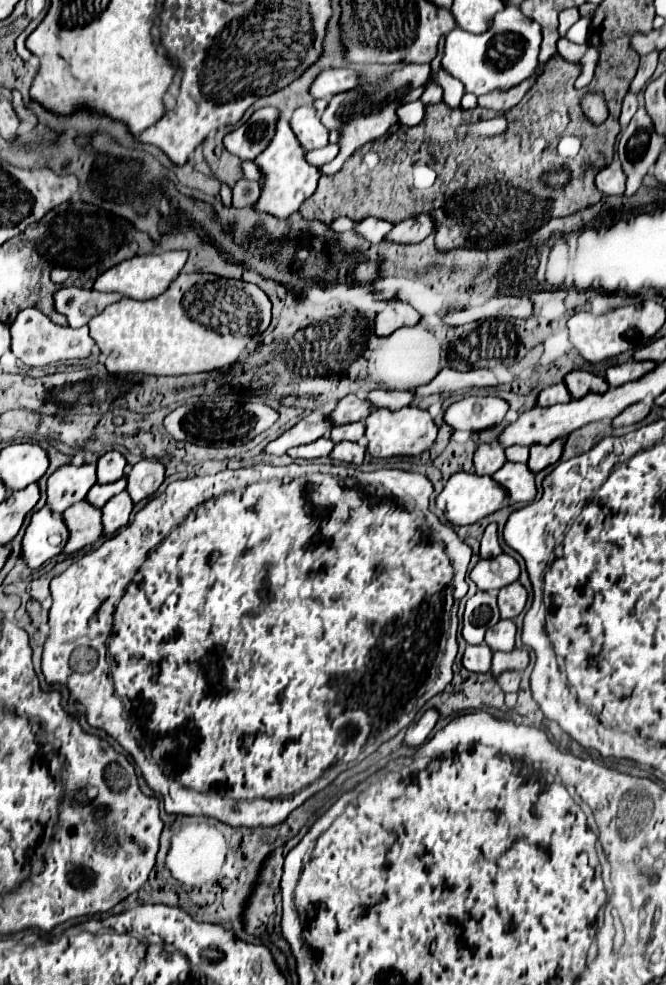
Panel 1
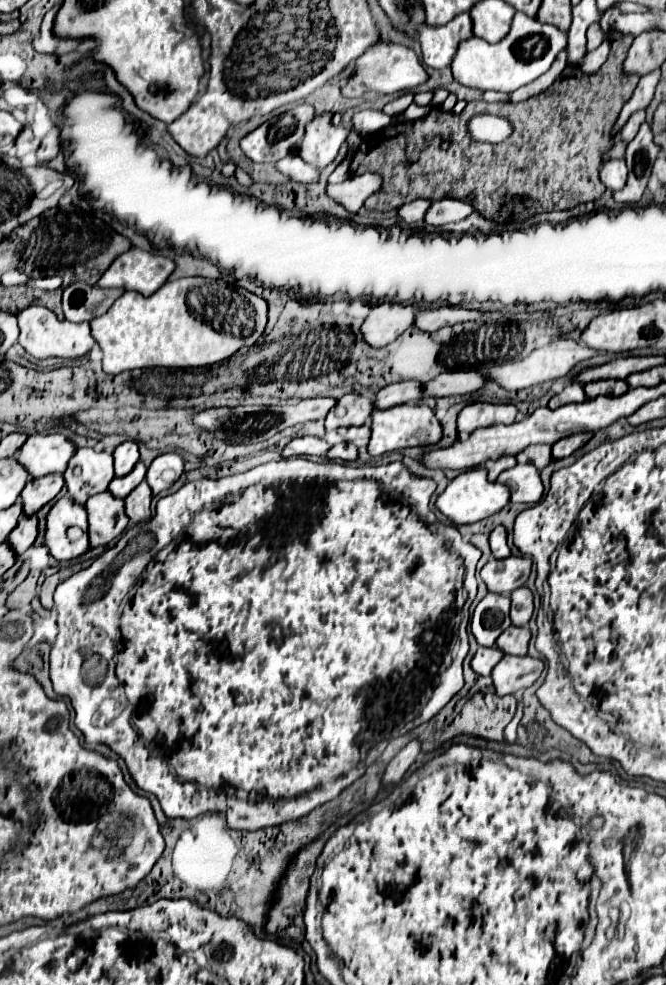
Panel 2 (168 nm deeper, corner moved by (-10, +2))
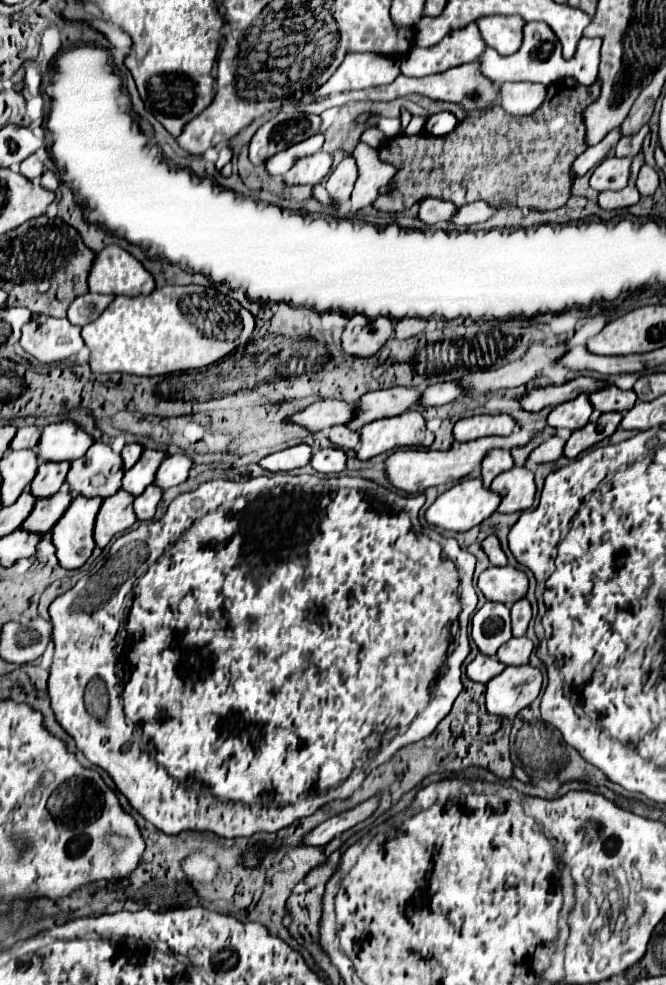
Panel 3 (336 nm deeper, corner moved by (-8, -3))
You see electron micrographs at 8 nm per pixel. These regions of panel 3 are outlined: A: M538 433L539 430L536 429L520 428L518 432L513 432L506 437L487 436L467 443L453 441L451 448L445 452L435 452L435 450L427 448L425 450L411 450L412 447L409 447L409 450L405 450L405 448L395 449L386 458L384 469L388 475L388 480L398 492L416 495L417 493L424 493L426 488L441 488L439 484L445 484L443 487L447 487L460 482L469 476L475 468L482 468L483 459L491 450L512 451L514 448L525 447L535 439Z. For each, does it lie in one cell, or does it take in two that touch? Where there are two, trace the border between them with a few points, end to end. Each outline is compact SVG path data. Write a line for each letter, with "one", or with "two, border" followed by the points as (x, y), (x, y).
A: one

